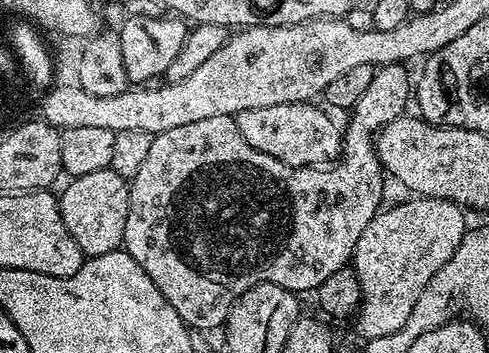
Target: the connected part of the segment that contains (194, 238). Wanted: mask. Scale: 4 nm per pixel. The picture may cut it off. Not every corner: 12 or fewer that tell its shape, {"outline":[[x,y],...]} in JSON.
{"outline":[[382,65],[331,167],[235,116],[155,134],[123,252],[192,331],[258,283],[315,291],[384,197]]}

